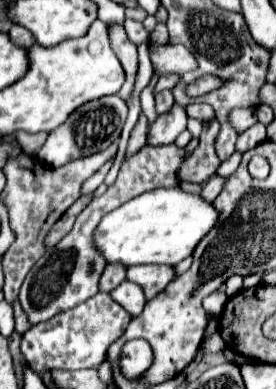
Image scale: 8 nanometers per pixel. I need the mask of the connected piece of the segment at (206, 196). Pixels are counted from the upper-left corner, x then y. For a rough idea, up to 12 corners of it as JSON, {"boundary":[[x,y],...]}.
{"boundary":[[212,176],[202,192],[200,198],[212,202],[222,186],[224,178]]}

